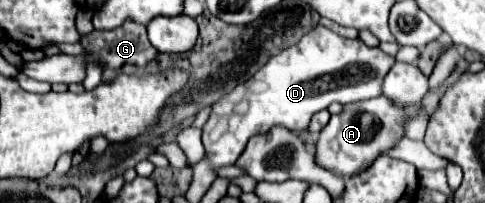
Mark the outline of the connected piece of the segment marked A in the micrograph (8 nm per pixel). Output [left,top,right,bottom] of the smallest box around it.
[316,95,400,177]

